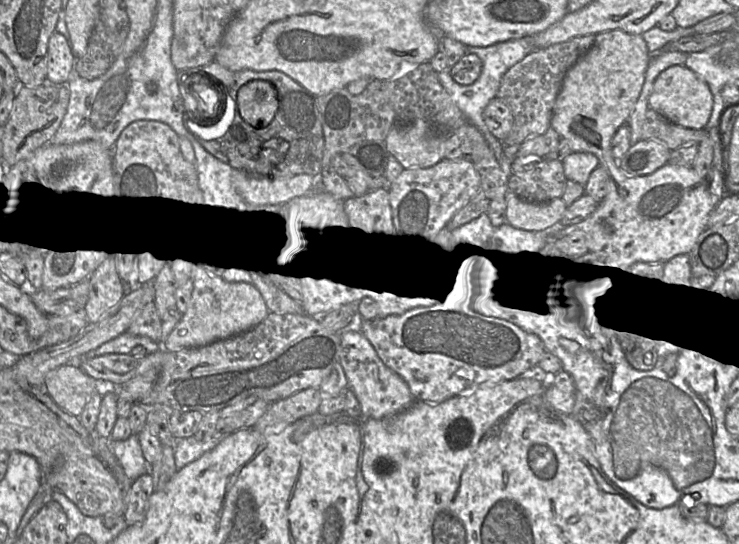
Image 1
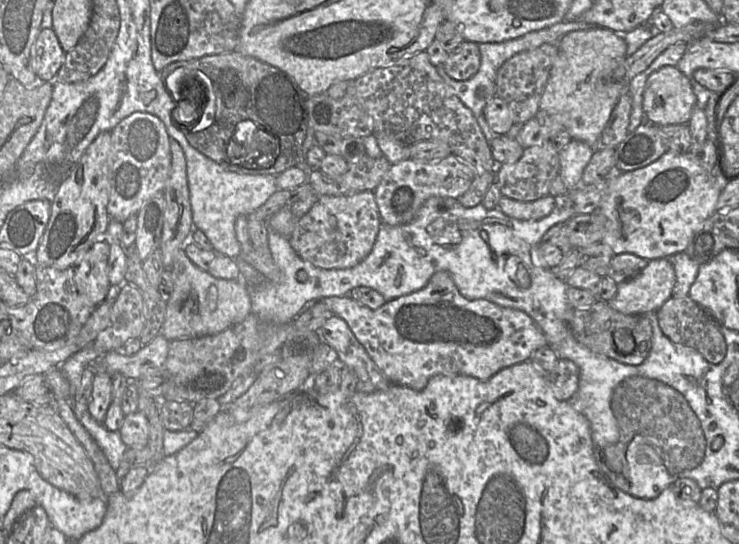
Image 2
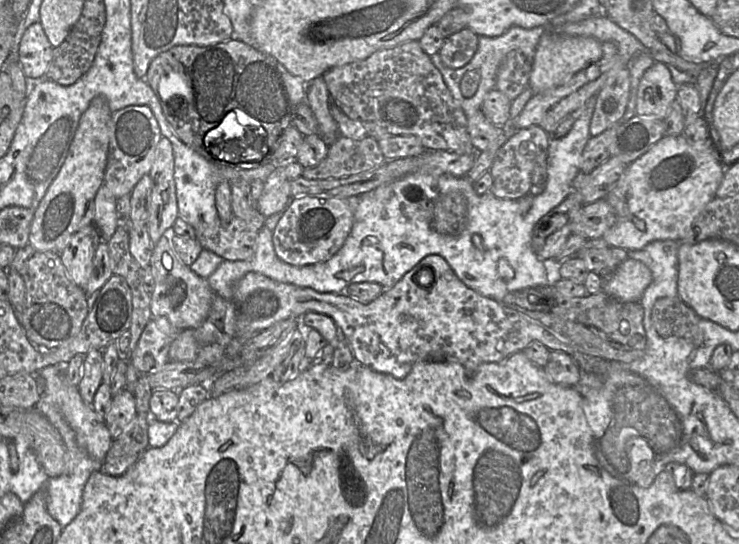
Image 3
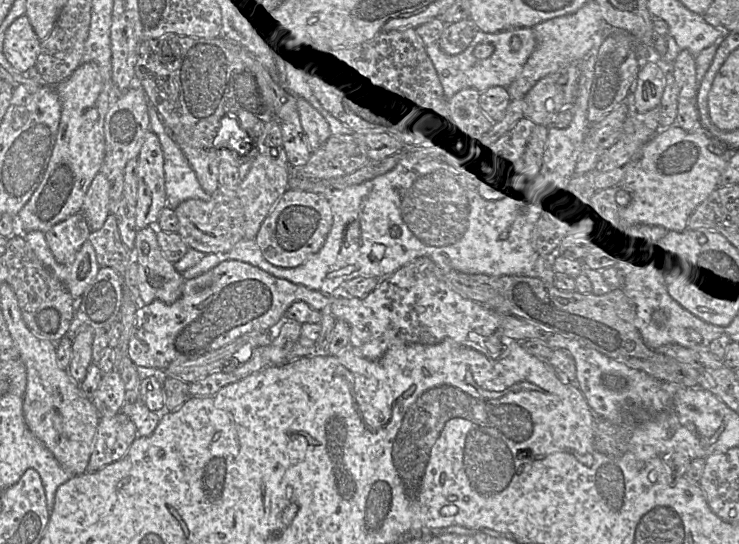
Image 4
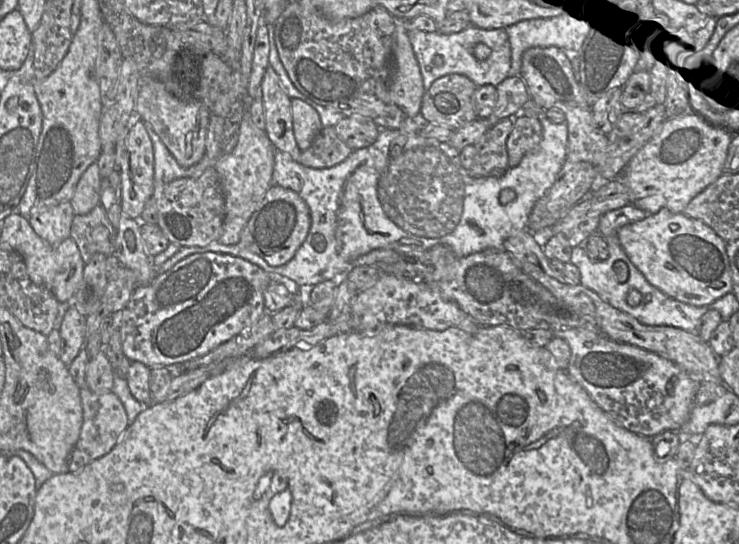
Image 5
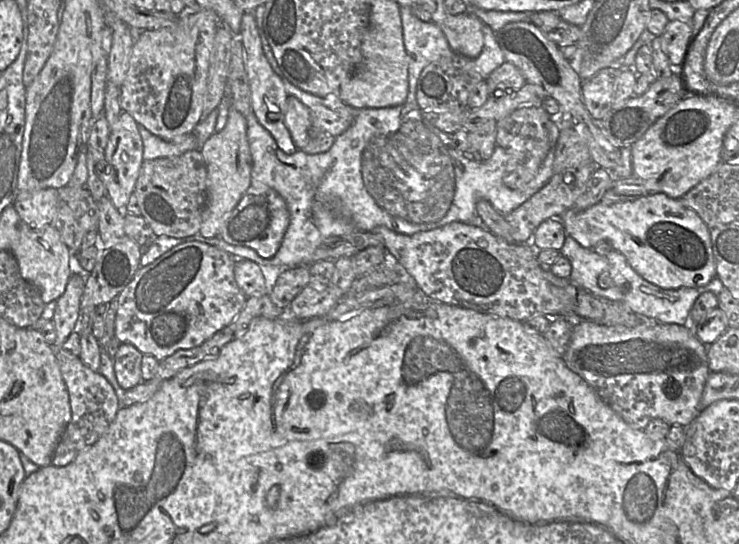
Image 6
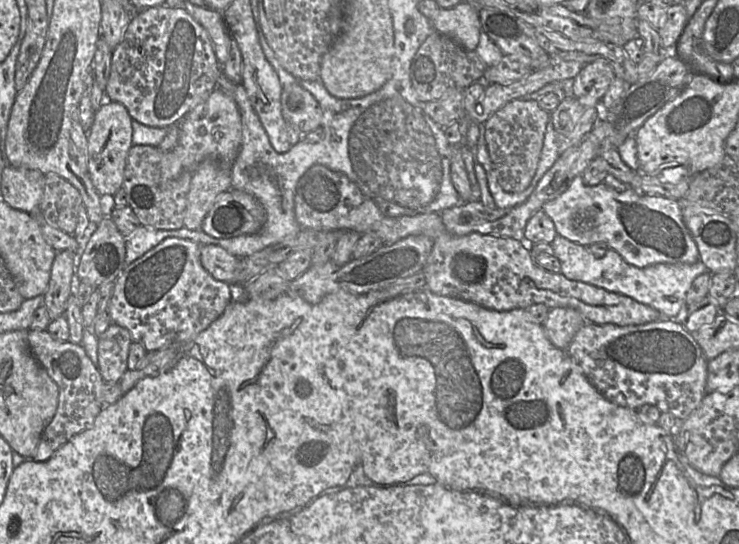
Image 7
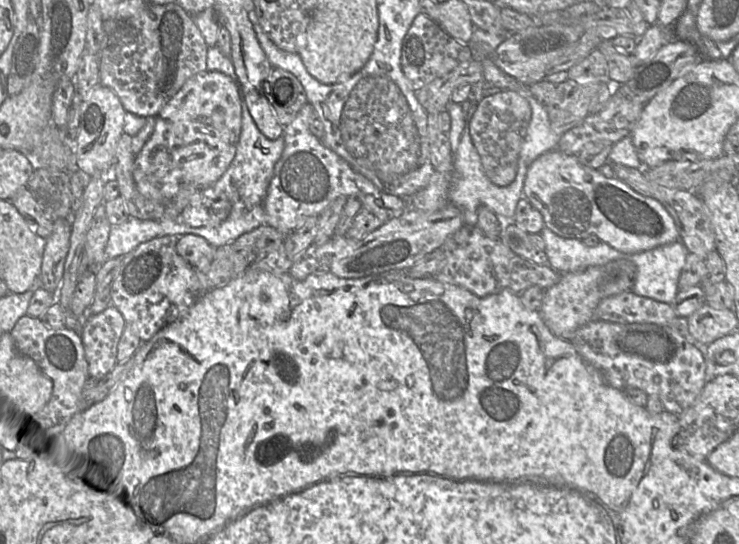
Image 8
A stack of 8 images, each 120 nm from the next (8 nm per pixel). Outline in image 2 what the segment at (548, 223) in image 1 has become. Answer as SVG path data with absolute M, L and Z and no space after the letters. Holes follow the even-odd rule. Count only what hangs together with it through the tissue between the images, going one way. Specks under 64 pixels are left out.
M501 196L497 209L510 218L521 221L534 221L548 216L556 207L556 199L545 196L532 202L519 202Z

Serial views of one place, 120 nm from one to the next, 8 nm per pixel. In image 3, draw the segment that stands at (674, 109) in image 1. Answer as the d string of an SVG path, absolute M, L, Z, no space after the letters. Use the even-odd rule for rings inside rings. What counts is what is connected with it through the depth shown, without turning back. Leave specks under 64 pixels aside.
M656 62L644 73L637 92L636 113L664 119L677 98L678 85L664 63Z

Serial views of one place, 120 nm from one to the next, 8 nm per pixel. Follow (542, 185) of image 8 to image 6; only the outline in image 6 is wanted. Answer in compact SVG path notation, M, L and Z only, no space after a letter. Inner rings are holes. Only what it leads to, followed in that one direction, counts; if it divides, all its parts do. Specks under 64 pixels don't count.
M650 193L630 201L606 204L599 202L583 211L572 208L560 217L565 232L582 247L594 249L600 242L607 242L613 250L624 255L630 266L648 282L666 290L702 288L716 277L716 262L712 248L710 228L693 210L663 193Z

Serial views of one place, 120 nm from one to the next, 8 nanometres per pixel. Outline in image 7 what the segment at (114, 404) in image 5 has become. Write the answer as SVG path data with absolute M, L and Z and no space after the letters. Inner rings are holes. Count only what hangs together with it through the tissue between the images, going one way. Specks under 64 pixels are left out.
M28 329L31 353L58 388L57 410L45 427L41 440L33 454L33 460L46 461L76 435L89 428L103 409L102 388L104 382L98 368L92 363L80 344L57 341L47 331Z

